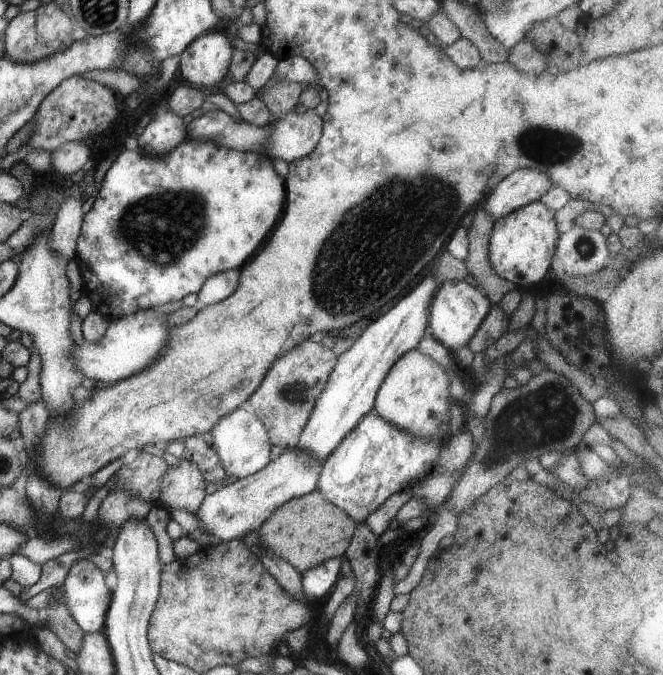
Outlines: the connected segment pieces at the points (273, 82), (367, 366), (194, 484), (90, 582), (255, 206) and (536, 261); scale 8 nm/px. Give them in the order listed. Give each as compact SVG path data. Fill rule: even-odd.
M274 75L261 89L263 93L260 98L276 120L283 114L288 114L291 110L298 110L299 96L305 88L305 85L282 81Z
M434 274L426 276L416 288L400 298L392 308L376 314L362 335L337 358L322 394L303 428L294 449L308 453L322 464L326 457L350 434L354 427L373 411L375 396L383 378L394 363L409 350L416 349L426 336L433 296L439 289Z
M183 458L179 464L168 466L166 474L162 475L156 504L170 509L182 509L196 515L206 498L206 485L203 472L198 466L190 459Z
M80 559L72 564L64 583L60 586L63 601L76 624L85 633L93 633L105 627L106 613L111 601L111 591L106 585L106 573L88 559Z
M188 137L178 143L169 153L161 157L149 155L142 147L134 150L124 148L117 154L116 160L106 172L96 200L93 206L83 216L81 233L79 234L75 261L80 267L84 281L84 295L92 300L92 310L103 314L109 323L113 323L122 317L152 309L154 306L162 306L166 302L180 300L184 296L198 292L206 279L220 271L241 269L259 250L279 222L284 208L285 181L276 173L273 160L266 155L254 151L241 151L227 146L217 145L214 141L205 141L200 137Z
M536 201L494 221L489 240L489 259L500 278L511 280L517 289L540 284L546 278L556 256L559 237L554 214L542 201Z

